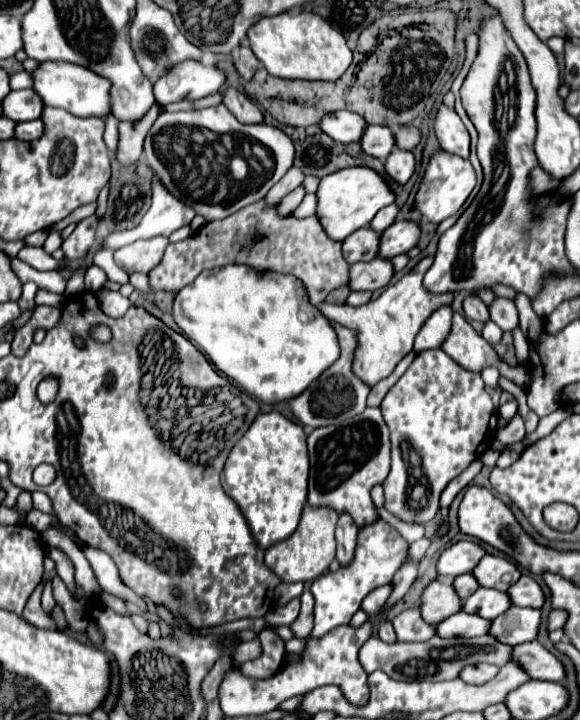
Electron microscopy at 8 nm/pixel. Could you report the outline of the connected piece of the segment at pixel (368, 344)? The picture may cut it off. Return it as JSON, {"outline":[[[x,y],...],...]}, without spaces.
{"outline":[[[425,257],[419,261],[407,275],[403,275],[395,285],[389,285],[375,301],[369,301],[363,307],[349,307],[349,305],[319,305],[321,313],[325,313],[327,319],[333,319],[341,323],[347,329],[355,331],[357,337],[357,349],[353,353],[353,371],[355,377],[359,377],[365,385],[373,387],[381,379],[389,377],[397,363],[413,349],[413,339],[421,325],[427,321],[427,317],[437,311],[443,305],[453,303],[453,293],[443,295],[431,295],[423,289],[423,275],[431,267],[433,257]]]}

